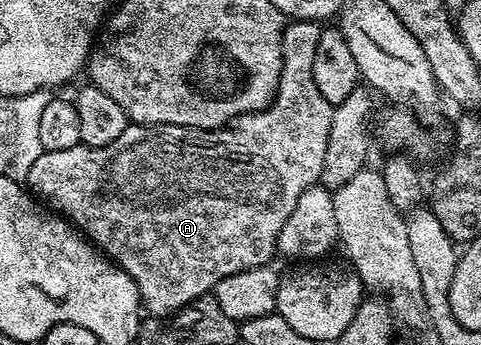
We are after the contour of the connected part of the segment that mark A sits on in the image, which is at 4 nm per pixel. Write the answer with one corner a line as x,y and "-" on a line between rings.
291,21
282,33
282,71
278,81
278,90
269,106
257,110
255,114
241,114
233,122
216,130
192,130
185,126
139,126
127,125
116,140
107,146
77,145
67,150
43,150
42,155
32,164
25,185
55,214
73,224
101,253
105,254
115,266
119,266
136,284
142,297
142,305
154,316
170,316
197,298
209,295
214,285
224,276
244,272
248,268
267,265
270,257
275,257
278,249
280,230
292,216
296,200
304,196
309,186
319,185
324,168
324,152
328,152
328,131
332,128
334,106
316,88
316,76
312,76
312,63
316,61
316,44
320,44
323,27
317,21

